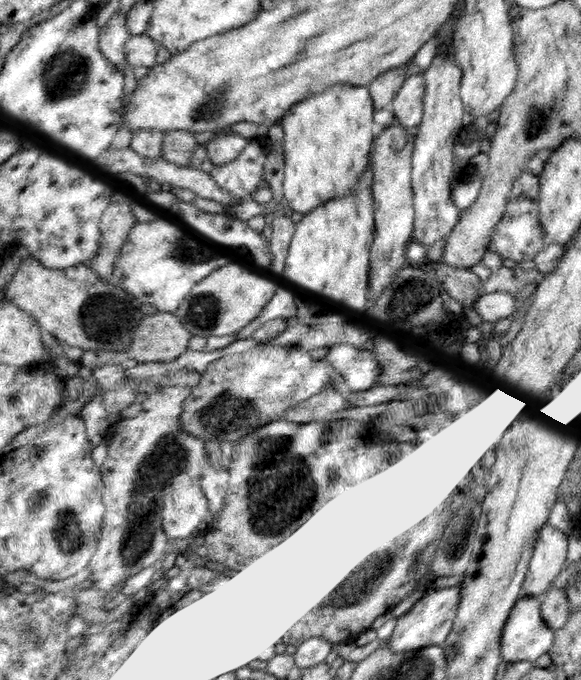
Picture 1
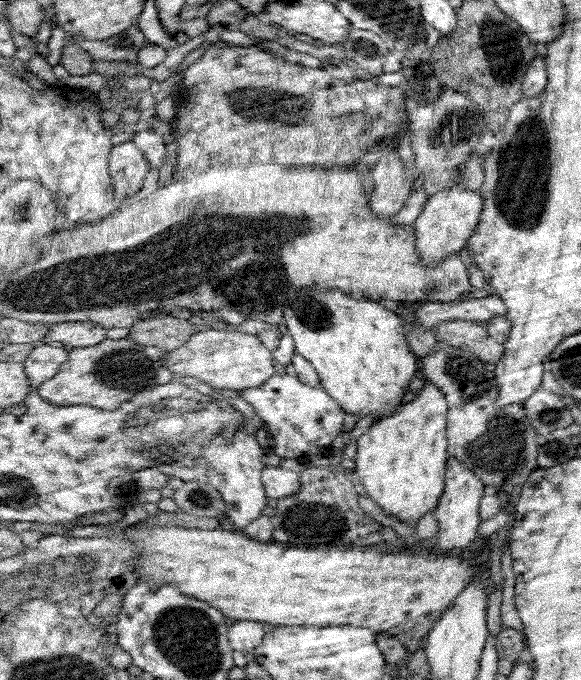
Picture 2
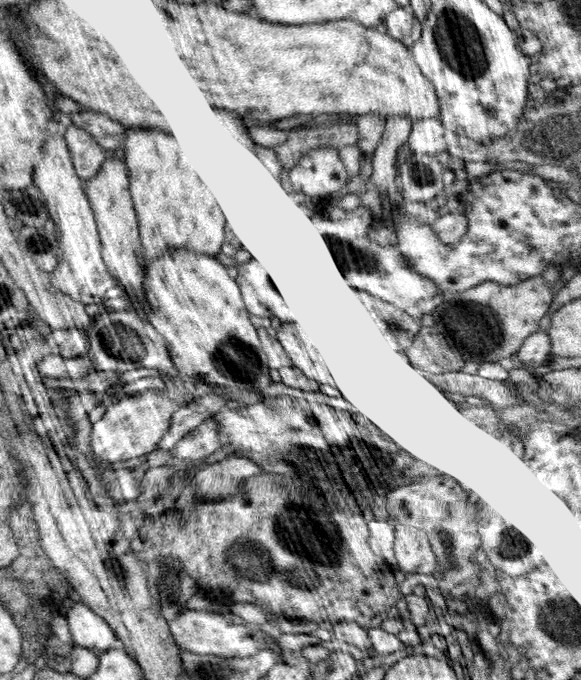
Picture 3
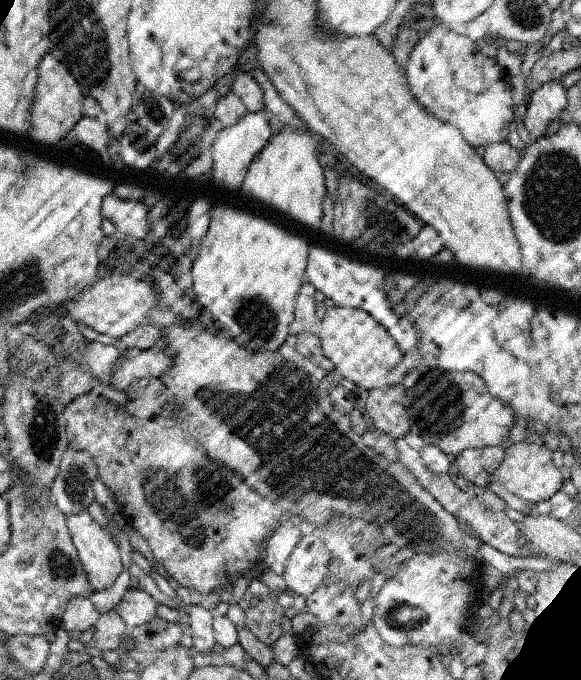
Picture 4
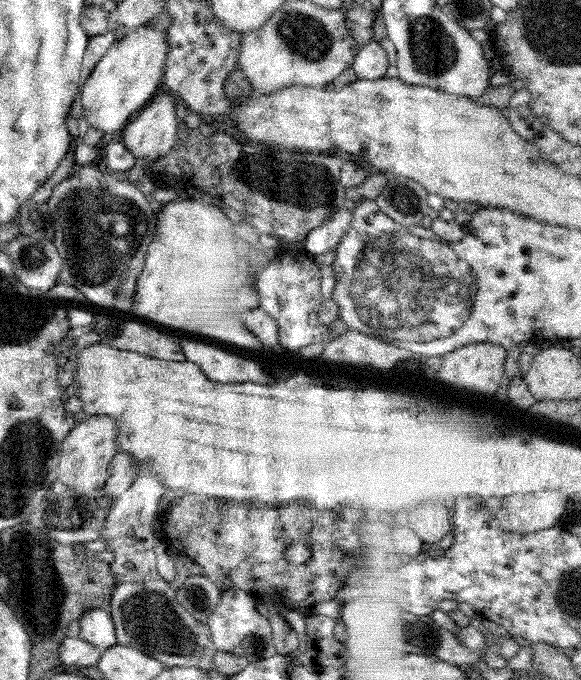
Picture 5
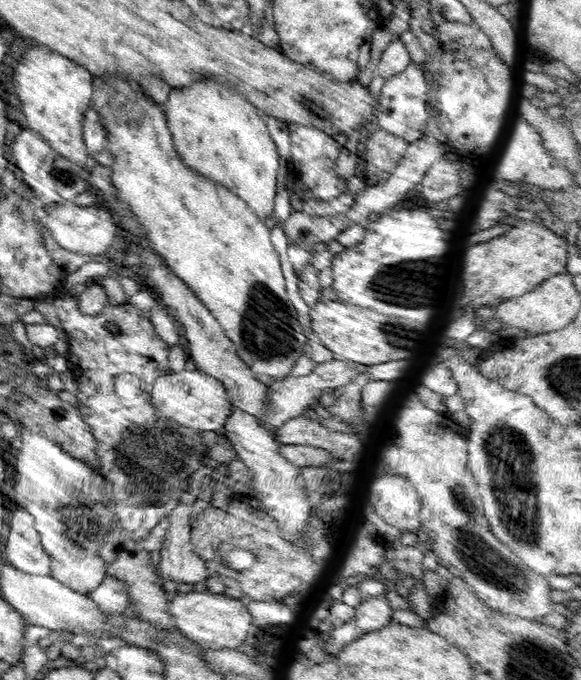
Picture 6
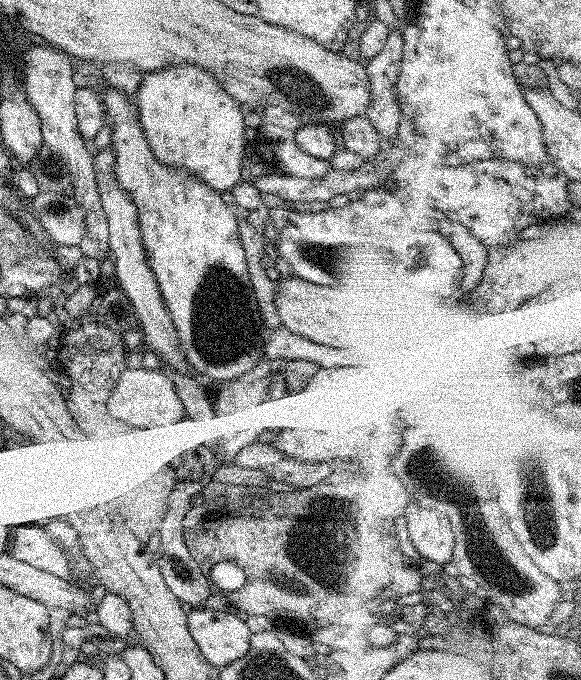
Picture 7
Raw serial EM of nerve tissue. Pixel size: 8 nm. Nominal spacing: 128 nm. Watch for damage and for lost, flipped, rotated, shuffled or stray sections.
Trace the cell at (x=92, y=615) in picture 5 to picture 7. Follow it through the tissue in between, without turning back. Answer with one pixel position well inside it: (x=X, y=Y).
(x=115, y=616)

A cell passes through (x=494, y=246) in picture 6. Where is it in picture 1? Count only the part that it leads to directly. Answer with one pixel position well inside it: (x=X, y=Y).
(x=72, y=304)

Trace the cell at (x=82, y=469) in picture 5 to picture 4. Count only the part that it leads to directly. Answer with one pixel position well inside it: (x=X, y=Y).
(x=115, y=304)

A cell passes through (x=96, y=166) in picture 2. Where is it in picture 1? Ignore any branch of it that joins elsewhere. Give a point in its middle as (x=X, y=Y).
(x=3, y=638)

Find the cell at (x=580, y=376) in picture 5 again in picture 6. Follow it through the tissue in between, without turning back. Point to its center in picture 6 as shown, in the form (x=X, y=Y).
(x=552, y=305)

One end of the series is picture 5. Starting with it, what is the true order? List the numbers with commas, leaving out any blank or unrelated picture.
5, 2, 4, 3, 1, 7, 6

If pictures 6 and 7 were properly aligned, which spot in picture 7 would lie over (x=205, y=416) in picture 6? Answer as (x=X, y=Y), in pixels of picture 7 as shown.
(x=170, y=414)

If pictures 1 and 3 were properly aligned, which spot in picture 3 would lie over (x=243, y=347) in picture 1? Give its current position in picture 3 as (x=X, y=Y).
(x=320, y=398)

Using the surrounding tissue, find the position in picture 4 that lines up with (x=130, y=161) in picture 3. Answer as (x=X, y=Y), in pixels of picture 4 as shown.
(x=266, y=133)

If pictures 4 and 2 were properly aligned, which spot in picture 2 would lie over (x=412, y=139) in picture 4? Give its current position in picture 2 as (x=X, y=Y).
(x=333, y=601)

